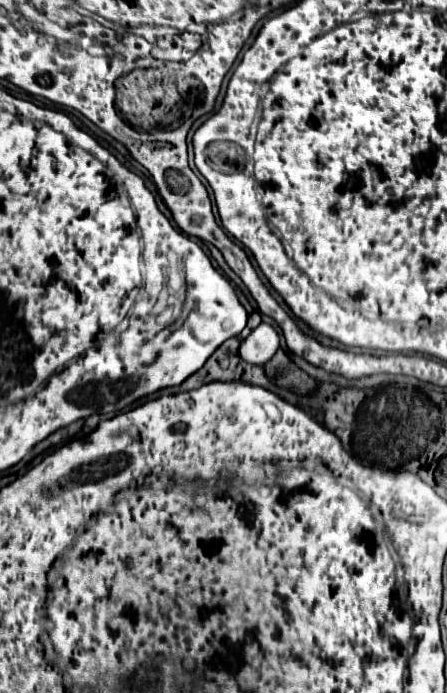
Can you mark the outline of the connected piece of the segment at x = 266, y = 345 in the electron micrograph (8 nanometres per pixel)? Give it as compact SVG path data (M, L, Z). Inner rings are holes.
M261 322L243 342L241 342L241 358L249 364L265 364L279 350L279 334L271 324Z

